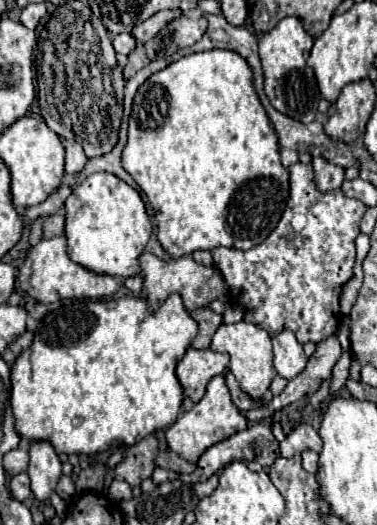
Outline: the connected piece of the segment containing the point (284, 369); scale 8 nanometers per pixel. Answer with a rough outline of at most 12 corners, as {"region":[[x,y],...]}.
{"region":[[290,329],[272,337],[274,369],[294,379],[308,363]]}

